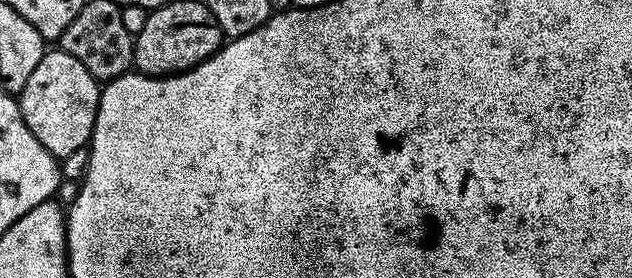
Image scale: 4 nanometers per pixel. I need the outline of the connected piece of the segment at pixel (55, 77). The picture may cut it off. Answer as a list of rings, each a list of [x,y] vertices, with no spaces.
[[[60,50],[46,51],[31,78],[27,78],[27,86],[19,93],[23,122],[27,122],[27,130],[43,142],[50,154],[58,158],[73,156],[80,148],[82,151],[93,136],[101,90],[102,85],[83,62]]]

